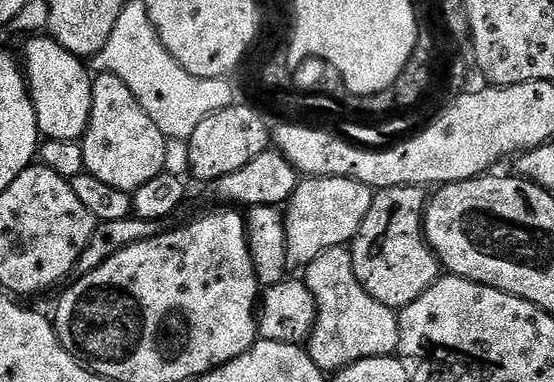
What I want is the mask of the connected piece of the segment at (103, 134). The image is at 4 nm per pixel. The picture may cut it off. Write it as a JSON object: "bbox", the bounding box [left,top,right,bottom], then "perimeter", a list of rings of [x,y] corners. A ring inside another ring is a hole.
{"bbox":[82,73,169,193],"perimeter":[[[100,73],[92,80],[90,125],[82,142],[85,172],[106,185],[114,185],[114,189],[134,193],[146,185],[146,181],[165,174],[169,140],[162,129],[150,121],[150,113],[138,105],[138,97],[130,93],[130,85],[113,75]]]}

